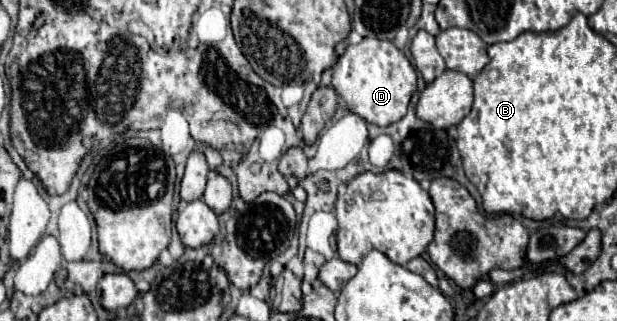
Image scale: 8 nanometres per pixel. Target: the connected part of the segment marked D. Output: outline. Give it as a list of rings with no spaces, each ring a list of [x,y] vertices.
[[[363,38],[357,46],[347,46],[333,66],[333,88],[347,102],[349,110],[371,124],[389,126],[401,120],[417,88],[417,74],[407,56],[389,40]]]

